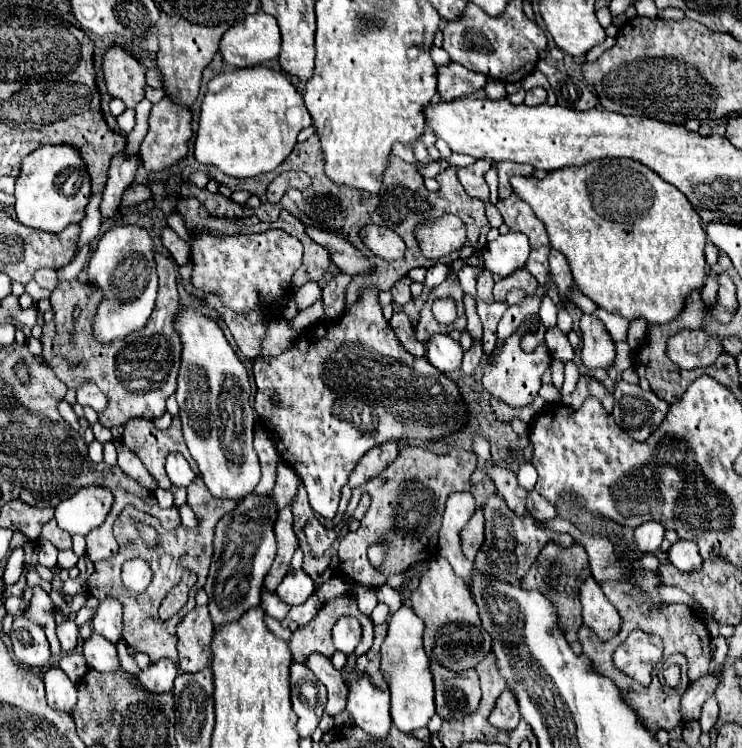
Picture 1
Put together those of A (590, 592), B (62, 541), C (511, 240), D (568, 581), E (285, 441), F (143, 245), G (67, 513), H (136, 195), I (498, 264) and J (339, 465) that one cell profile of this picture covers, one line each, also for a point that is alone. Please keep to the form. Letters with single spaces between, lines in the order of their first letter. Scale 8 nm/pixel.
A
B
C I
D
E J
F
G
H

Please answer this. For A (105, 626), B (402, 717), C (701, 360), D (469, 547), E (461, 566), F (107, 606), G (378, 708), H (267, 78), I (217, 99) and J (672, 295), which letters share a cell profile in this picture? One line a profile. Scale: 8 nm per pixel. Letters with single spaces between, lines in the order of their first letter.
A F
B
C
D
E
G
H I
J

